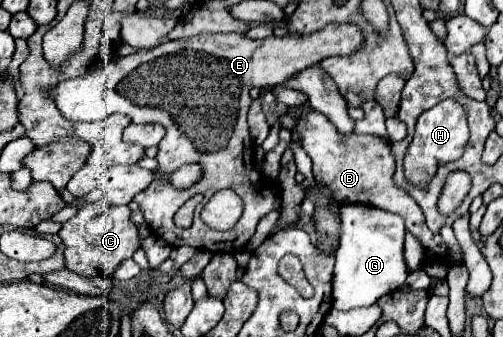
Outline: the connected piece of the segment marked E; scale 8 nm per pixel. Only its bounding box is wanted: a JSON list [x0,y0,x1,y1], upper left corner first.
[53,24,361,252]

